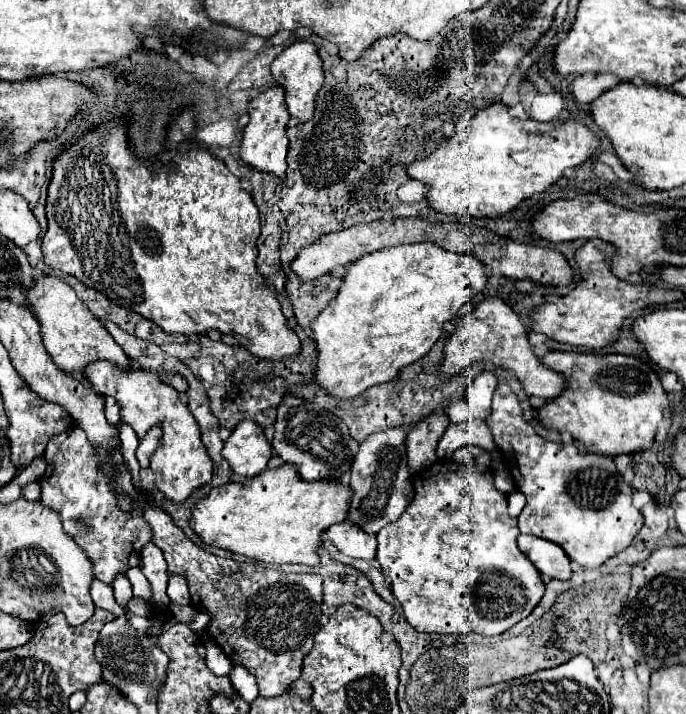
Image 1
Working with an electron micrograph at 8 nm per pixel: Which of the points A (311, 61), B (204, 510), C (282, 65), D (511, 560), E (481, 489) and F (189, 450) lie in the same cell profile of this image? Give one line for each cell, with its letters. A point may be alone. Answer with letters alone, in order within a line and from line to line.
A C
B
D E
F

